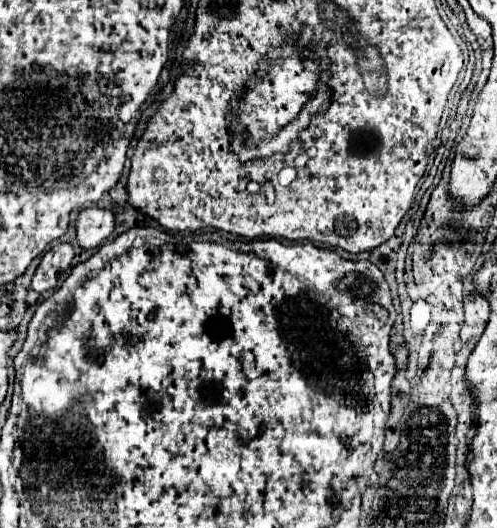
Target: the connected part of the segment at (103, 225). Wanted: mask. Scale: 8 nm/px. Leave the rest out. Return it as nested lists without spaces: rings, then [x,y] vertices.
[[[87,207],[75,219],[77,243],[81,249],[95,249],[115,231],[115,217],[101,207]]]

